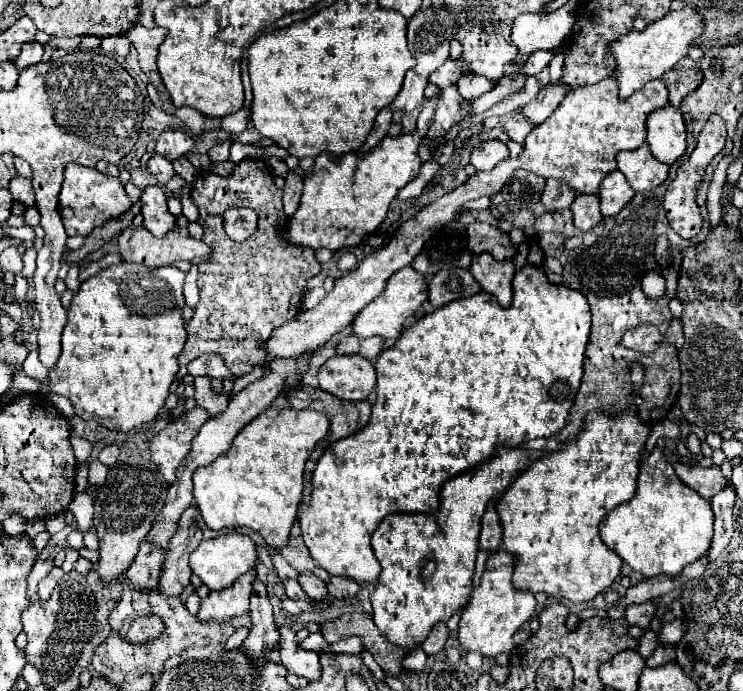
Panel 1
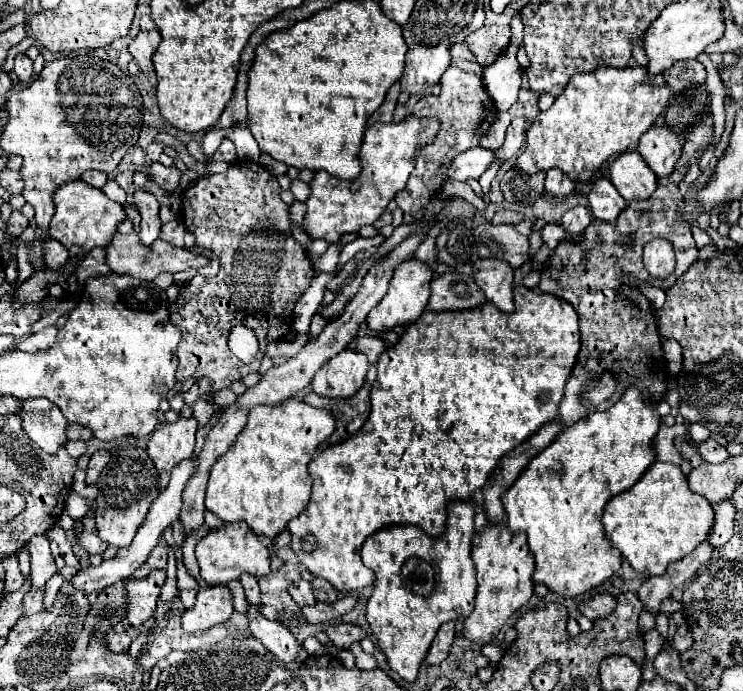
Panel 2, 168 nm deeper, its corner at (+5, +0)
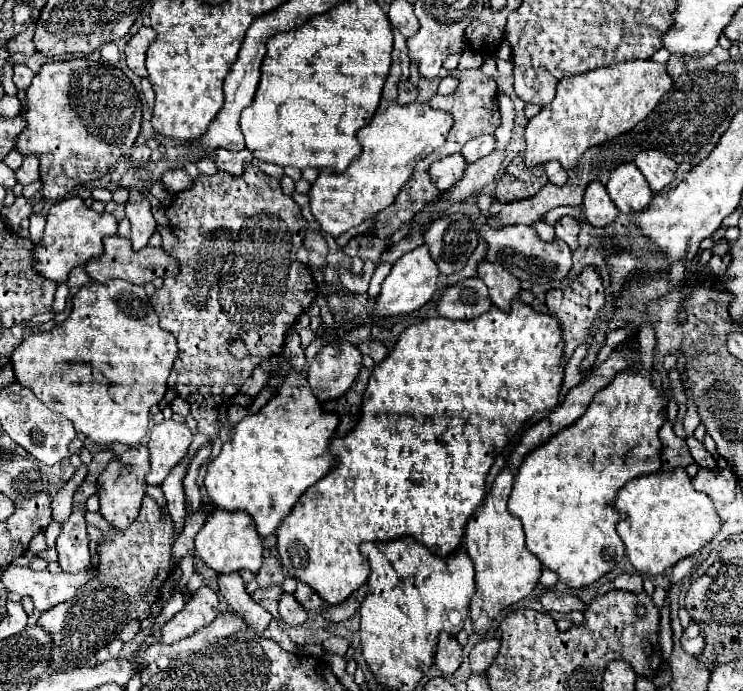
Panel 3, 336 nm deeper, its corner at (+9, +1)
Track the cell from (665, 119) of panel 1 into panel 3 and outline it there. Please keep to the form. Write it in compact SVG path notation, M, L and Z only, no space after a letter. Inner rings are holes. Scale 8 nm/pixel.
M648 149L648 151L640 151L634 159L636 167L642 171L642 175L646 177L648 185L652 191L662 191L664 187L668 187L674 181L674 173L676 173L676 163L662 151L658 149Z

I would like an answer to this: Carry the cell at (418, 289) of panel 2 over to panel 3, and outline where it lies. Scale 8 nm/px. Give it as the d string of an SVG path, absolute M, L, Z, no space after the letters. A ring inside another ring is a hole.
M420 245L414 251L404 253L392 265L390 275L384 279L382 291L380 291L380 297L376 301L374 313L380 313L380 315L388 315L390 317L390 315L404 315L404 313L418 311L436 293L436 289L438 289L438 275L440 275L438 265L434 265L434 259L430 257L426 245Z

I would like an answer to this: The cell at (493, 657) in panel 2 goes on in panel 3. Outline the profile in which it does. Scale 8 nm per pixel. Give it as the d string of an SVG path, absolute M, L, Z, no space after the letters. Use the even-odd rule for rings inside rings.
M440 633L438 637L438 651L436 651L436 667L442 673L452 675L462 663L462 647L450 633Z

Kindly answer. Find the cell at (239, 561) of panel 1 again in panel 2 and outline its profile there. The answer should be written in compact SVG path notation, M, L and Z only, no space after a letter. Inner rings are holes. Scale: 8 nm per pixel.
M224 524L222 528L208 532L196 544L196 560L200 564L200 576L206 580L208 586L228 584L230 580L238 580L244 572L256 578L266 576L270 572L270 554L266 546L258 540L258 536L244 524Z

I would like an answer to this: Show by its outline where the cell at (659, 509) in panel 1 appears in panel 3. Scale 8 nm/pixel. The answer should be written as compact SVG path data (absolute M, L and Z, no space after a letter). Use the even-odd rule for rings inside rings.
M684 469L660 471L628 481L616 497L616 509L626 515L626 521L618 523L626 555L642 575L666 573L680 559L698 553L720 531L720 517L712 499L692 487Z

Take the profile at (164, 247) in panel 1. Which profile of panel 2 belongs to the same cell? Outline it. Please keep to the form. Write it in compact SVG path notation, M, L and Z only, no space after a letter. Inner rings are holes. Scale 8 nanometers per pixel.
M116 232L110 246L106 246L106 262L112 272L128 274L140 280L154 280L162 272L182 272L188 268L204 268L210 264L210 258L204 254L196 254L186 248L176 248L164 240L156 240L152 246L142 246L136 234L120 234Z

